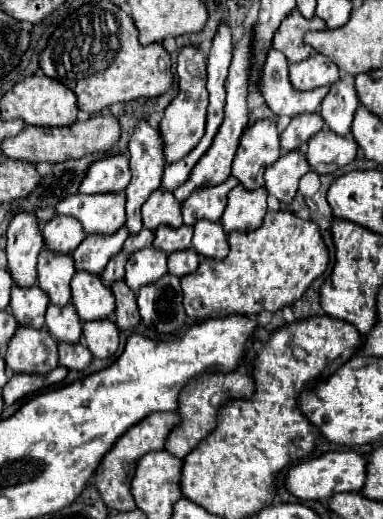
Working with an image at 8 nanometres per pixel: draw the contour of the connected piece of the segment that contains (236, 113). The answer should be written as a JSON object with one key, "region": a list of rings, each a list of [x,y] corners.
{"region":[[[244,37],[238,45],[234,45],[234,59],[232,59],[232,67],[230,67],[230,75],[226,79],[226,107],[224,107],[224,123],[220,125],[220,131],[216,133],[216,139],[212,143],[212,147],[202,155],[200,163],[196,163],[196,167],[192,169],[192,175],[188,177],[188,183],[184,183],[184,187],[178,187],[174,191],[174,197],[184,203],[184,199],[188,199],[188,195],[192,195],[198,189],[206,189],[206,187],[214,187],[224,183],[230,177],[230,167],[232,167],[232,159],[236,155],[238,149],[238,141],[246,129],[248,123],[248,107],[246,107],[246,95],[248,95],[248,37]]]}

